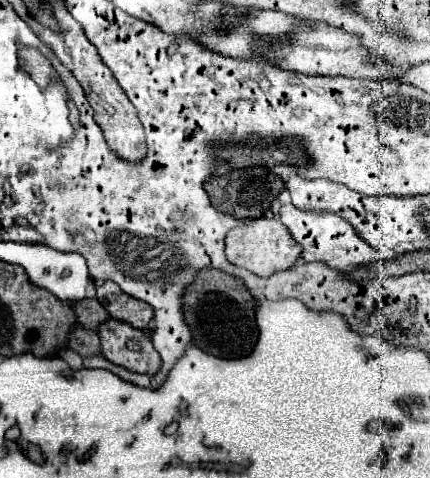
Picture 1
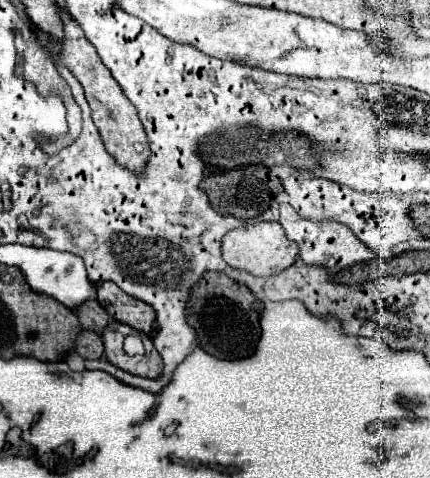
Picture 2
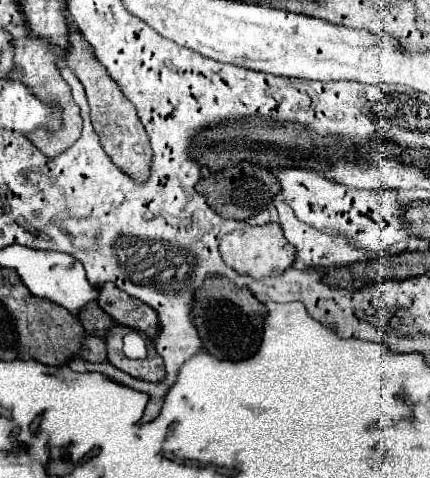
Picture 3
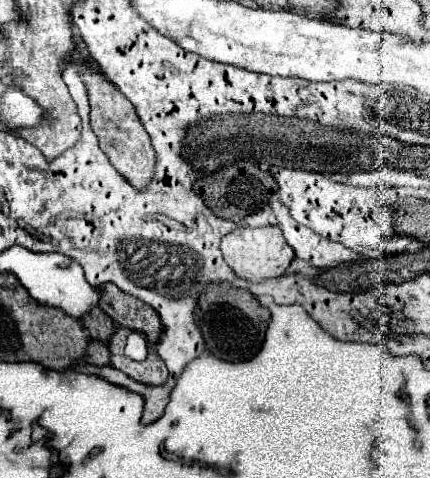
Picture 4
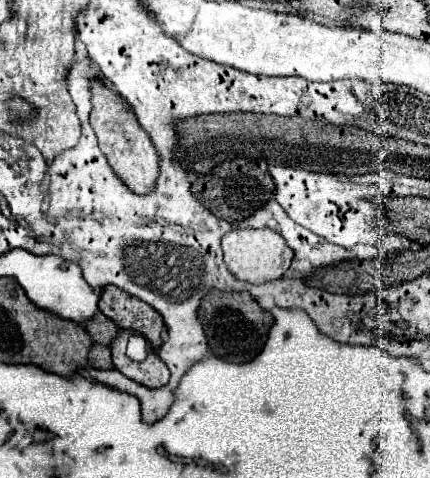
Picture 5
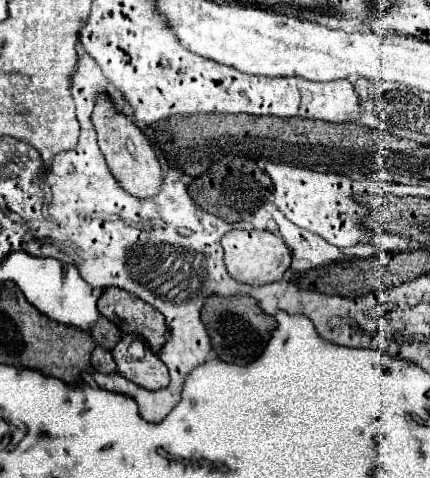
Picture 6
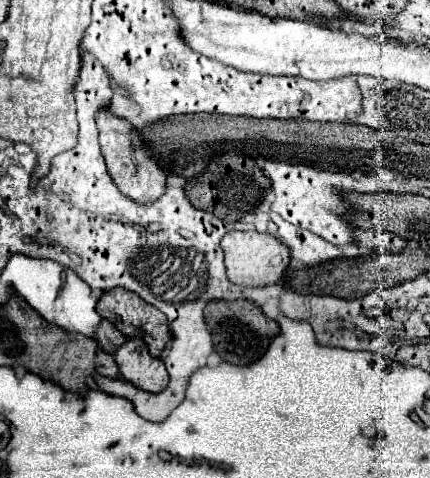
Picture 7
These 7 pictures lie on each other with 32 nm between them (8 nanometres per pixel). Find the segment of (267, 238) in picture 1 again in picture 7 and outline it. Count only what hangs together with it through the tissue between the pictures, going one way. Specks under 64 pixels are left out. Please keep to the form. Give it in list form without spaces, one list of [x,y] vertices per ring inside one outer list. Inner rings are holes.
[[[230,230],[220,246],[224,248],[224,262],[226,262],[226,270],[228,270],[228,276],[234,284],[242,284],[242,286],[252,286],[252,288],[258,288],[258,286],[268,286],[268,284],[276,284],[282,280],[288,264],[290,264],[290,250],[288,246],[272,236],[272,234],[266,234],[266,232],[256,232],[256,230],[250,230],[250,232],[238,232],[238,230]]]

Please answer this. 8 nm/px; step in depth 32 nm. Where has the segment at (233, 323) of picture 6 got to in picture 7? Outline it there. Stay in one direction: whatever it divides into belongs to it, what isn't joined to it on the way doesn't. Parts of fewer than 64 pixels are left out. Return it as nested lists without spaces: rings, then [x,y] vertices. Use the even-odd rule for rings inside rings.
[[[246,298],[210,300],[210,304],[206,304],[206,324],[214,340],[214,350],[224,362],[230,362],[230,364],[256,362],[262,356],[262,352],[266,352],[270,340],[278,332],[278,322],[264,316],[264,312]]]

